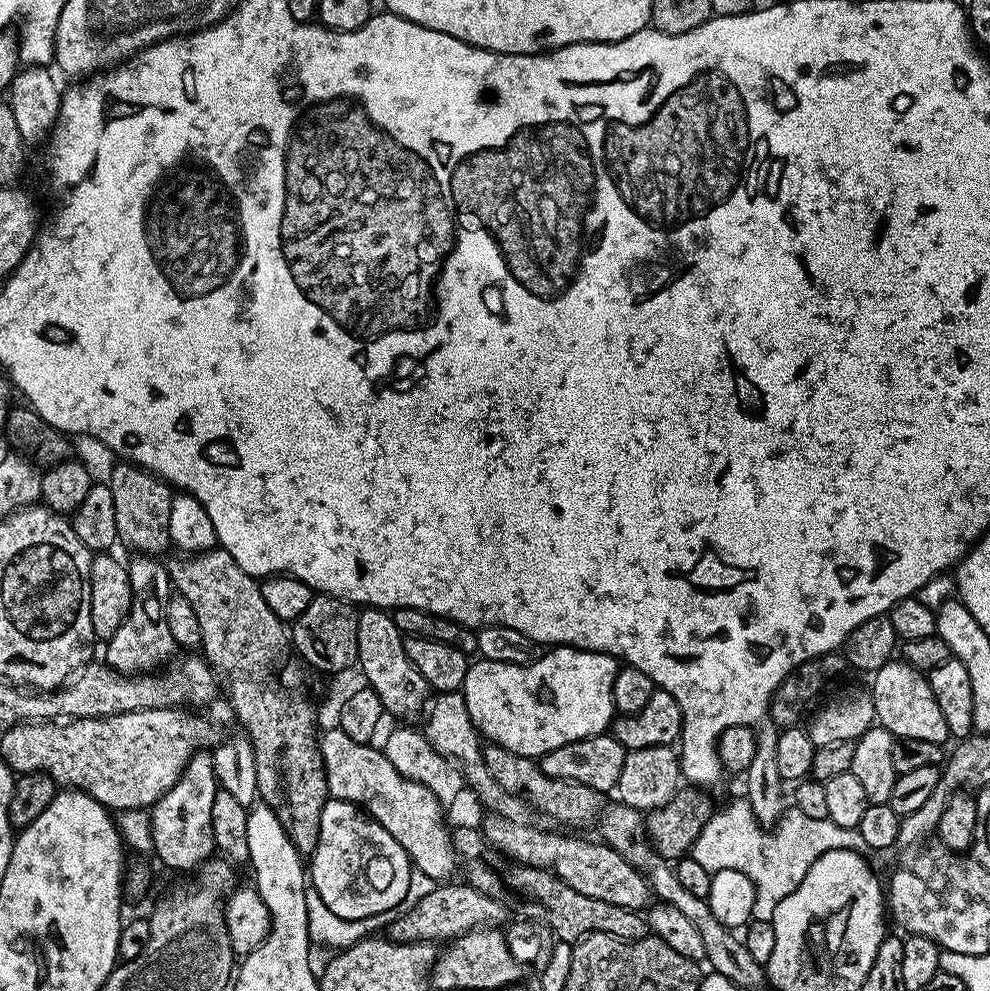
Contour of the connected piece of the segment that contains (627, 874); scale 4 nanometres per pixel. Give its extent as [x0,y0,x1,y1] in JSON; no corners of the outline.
[482,814,650,910]

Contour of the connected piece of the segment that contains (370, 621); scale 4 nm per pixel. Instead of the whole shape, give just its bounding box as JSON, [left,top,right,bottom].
[358,607,430,716]

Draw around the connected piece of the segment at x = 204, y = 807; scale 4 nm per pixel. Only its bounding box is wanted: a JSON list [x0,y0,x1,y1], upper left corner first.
[150,750,217,870]

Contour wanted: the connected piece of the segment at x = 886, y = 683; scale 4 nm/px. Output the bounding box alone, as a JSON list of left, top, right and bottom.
[871,658,949,744]

